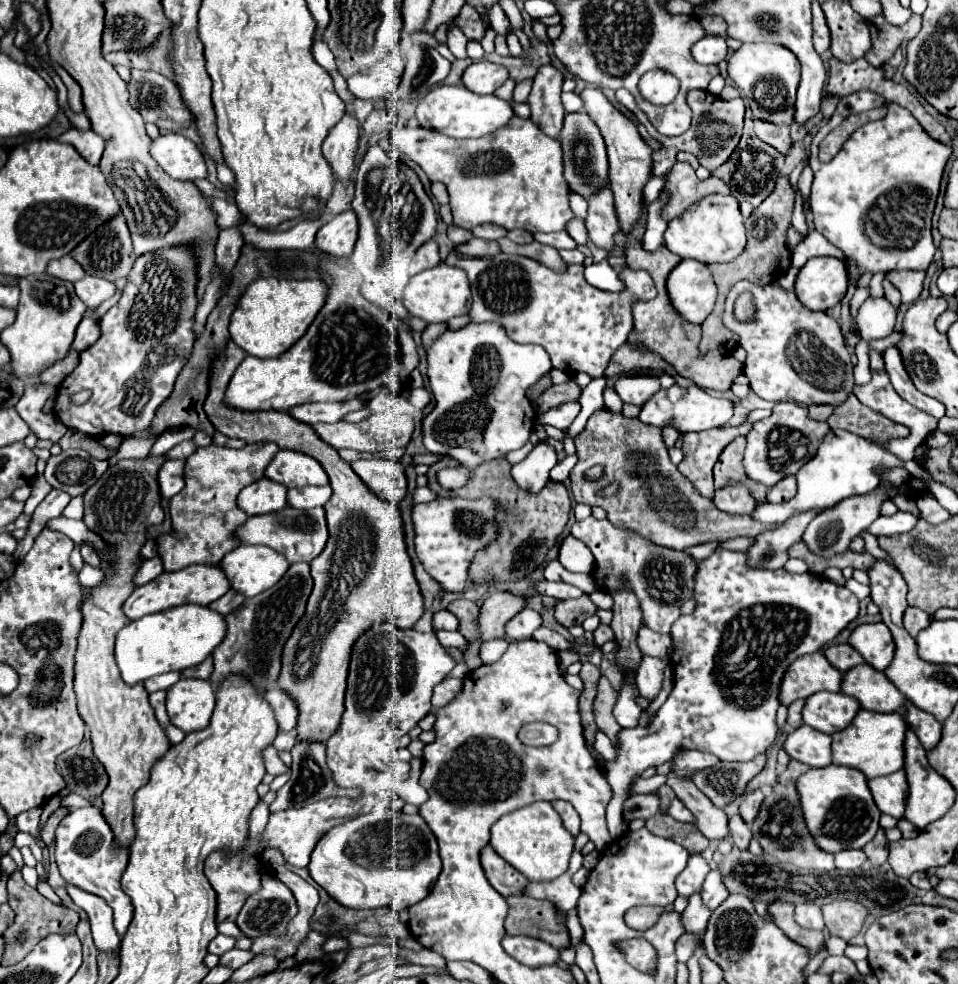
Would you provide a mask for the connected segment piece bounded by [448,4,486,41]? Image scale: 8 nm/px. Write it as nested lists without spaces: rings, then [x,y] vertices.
[[[465,4],[459,14],[448,24],[450,27],[454,25],[459,27],[468,40],[480,41],[486,32],[486,25],[482,22],[480,15],[468,4]]]

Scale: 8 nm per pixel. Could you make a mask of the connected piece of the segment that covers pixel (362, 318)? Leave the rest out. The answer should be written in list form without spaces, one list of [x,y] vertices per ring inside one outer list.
[[[322,260],[320,270],[328,274],[326,282],[330,286],[330,294],[326,298],[324,308],[318,312],[316,320],[310,324],[308,332],[282,356],[268,360],[258,356],[246,356],[236,368],[224,402],[238,410],[282,410],[294,408],[306,402],[344,402],[352,398],[360,398],[366,392],[372,392],[380,386],[386,386],[390,392],[402,392],[408,384],[410,372],[418,366],[418,352],[412,338],[410,328],[394,320],[386,310],[376,308],[360,294],[360,278],[346,266],[338,266],[334,262]]]

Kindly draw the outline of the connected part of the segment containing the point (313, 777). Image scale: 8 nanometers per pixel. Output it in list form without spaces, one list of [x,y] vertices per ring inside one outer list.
[[[296,742],[292,748],[292,768],[290,768],[290,780],[276,792],[276,800],[270,804],[270,814],[276,810],[286,810],[290,806],[306,806],[316,800],[328,798],[328,796],[348,796],[358,798],[360,790],[342,790],[332,782],[330,770],[326,766],[326,748],[322,742]]]

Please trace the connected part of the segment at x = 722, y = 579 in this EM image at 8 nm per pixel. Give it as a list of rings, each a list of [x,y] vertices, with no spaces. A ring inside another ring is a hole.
[[[718,548],[712,556],[698,562],[696,584],[694,584],[696,610],[690,616],[680,616],[672,626],[674,654],[670,656],[674,668],[674,688],[656,718],[646,728],[630,728],[618,734],[616,762],[604,766],[606,780],[614,792],[606,808],[606,822],[609,833],[621,836],[628,827],[622,819],[622,804],[628,798],[632,782],[648,768],[670,762],[676,750],[700,750],[710,752],[726,762],[748,762],[758,754],[768,752],[778,736],[776,710],[780,706],[780,682],[790,662],[798,656],[822,650],[830,644],[856,616],[858,598],[842,586],[828,582],[822,576],[804,572],[790,574],[786,570],[760,570],[746,566],[744,552],[730,552]],[[760,604],[760,612],[744,612]],[[726,694],[744,694],[744,708],[728,700]]]

